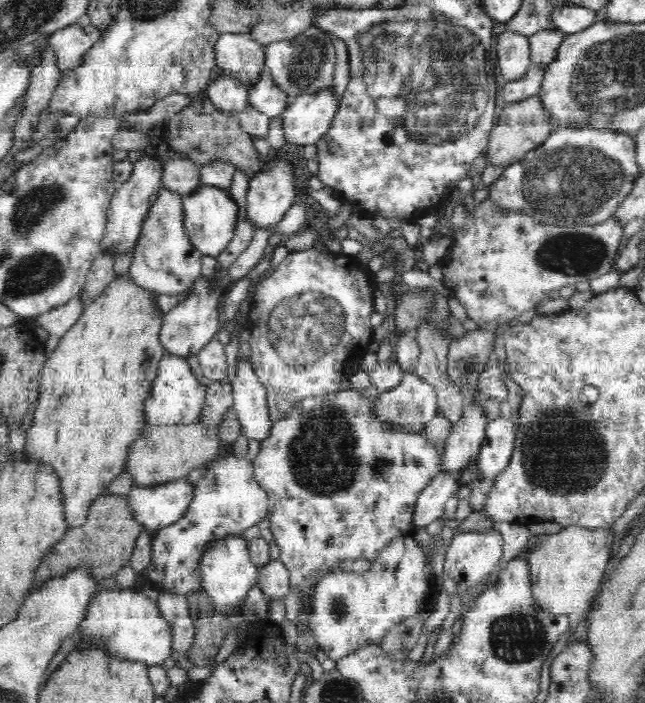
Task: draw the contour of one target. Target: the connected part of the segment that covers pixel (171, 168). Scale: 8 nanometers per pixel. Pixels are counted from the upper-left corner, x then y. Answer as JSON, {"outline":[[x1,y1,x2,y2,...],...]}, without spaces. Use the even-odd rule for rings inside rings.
{"outline":[[177,155,164,165,161,181,166,191,181,196,190,195,202,186,201,169,192,161]]}

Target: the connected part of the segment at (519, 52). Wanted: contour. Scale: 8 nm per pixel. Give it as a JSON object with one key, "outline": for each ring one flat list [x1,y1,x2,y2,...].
{"outline":[[505,31,498,36,498,68,504,81,523,78,533,63,529,54,529,38]]}

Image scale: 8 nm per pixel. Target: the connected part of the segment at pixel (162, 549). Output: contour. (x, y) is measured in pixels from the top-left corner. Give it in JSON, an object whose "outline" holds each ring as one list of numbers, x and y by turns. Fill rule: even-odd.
{"outline":[[235,455,216,456,204,468,206,469,204,475,196,484,192,484,192,501,189,502,184,515,177,522,160,528,150,535,152,558,145,582,160,591,172,593,176,596,186,597,201,590,200,562,203,560,204,554,218,540,228,535,242,534,246,529,260,523,269,514,270,500,268,493,256,481,253,461,247,460,246,457,237,458]]}

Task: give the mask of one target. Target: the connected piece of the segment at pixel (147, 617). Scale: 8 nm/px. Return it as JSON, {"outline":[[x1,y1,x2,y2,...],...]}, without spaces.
{"outline":[[107,589,96,592,88,600,84,615,84,619,77,625,78,630,74,629,74,632,69,634,72,636,78,632,76,648,84,648,90,652,98,651,108,658,130,660,130,663,144,663,145,665,162,665,163,661,170,657,172,641,169,623,158,613,156,601,142,595,138,590]]}

